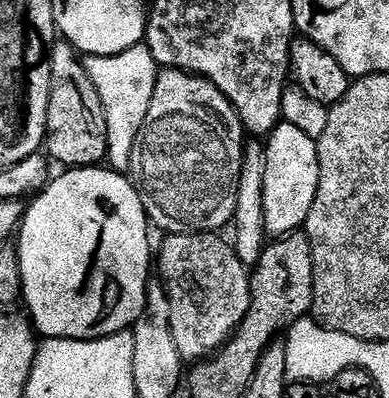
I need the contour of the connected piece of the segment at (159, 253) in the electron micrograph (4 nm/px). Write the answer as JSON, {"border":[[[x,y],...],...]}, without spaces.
{"border":[[[177,231],[171,237],[166,237],[162,241],[162,246],[156,249],[156,273],[160,276],[160,283],[166,288],[168,295],[168,303],[170,304],[170,326],[172,327],[172,339],[176,339],[176,347],[180,351],[183,362],[197,363],[222,348],[229,341],[232,334],[238,329],[238,325],[244,319],[244,315],[248,315],[248,307],[250,306],[250,274],[251,270],[244,263],[240,263],[240,259],[236,255],[233,244],[229,240],[226,241],[214,231]]]}

